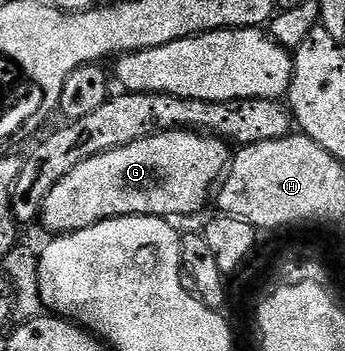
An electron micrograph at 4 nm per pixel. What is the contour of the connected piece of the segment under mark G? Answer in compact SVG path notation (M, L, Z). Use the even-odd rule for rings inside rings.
M185 127L151 133L149 137L142 137L124 147L109 149L72 167L72 171L68 171L68 175L64 175L64 179L60 179L60 183L56 183L52 191L48 191L42 204L40 225L43 225L50 235L61 235L75 233L113 217L175 219L174 217L186 217L189 213L198 213L206 205L210 188L212 193L215 186L223 180L231 160L231 146L223 138L203 135Z

